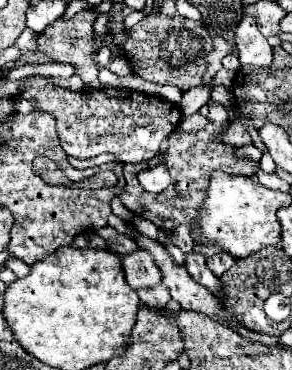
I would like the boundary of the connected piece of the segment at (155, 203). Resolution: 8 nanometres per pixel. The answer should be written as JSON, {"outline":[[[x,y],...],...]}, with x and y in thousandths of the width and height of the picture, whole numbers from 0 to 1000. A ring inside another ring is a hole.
{"outline":[[[709,330],[709,341],[682,357],[592,357],[579,368],[579,400],[572,416],[558,422],[558,443],[572,443],[579,465],[586,465],[586,497],[545,519],[545,524],[517,524],[503,514],[483,508],[469,470],[483,459],[497,459],[503,449],[538,443],[538,427],[551,427],[551,416],[538,416],[524,432],[503,432],[497,443],[421,443],[421,476],[435,486],[428,514],[414,519],[414,546],[421,557],[455,573],[476,578],[503,595],[517,595],[545,622],[572,622],[572,627],[599,627],[599,616],[613,611],[640,611],[654,622],[654,643],[682,659],[688,638],[675,638],[675,562],[668,562],[668,535],[702,535],[702,514],[716,508],[716,476],[736,459],[764,459],[764,465],[791,465],[791,470],[839,470],[839,476],[873,476],[887,459],[887,438],[866,438],[853,427],[812,427],[805,422],[805,395],[764,389],[757,384],[757,362],[777,351],[777,330],[771,335],[736,335],[736,330]]]}

